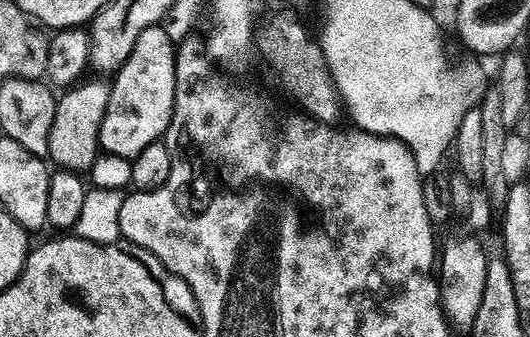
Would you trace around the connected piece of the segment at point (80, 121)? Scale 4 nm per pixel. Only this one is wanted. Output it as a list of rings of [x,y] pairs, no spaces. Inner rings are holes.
[[[82,79],[64,89],[57,100],[54,121],[51,124],[48,159],[61,170],[84,173],[99,155],[99,130],[109,101],[109,84],[101,80]]]

